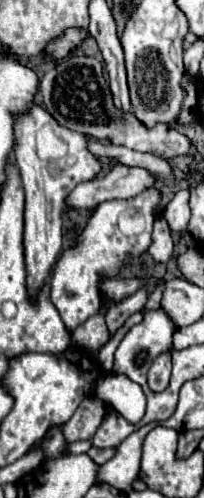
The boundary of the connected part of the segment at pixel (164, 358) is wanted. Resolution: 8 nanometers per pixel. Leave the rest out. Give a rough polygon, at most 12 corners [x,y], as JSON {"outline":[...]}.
{"outline":[[162,352],[150,366],[148,386],[162,392],[172,370],[172,352]]}

